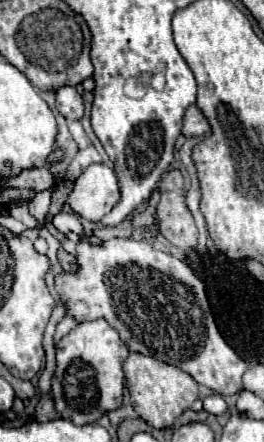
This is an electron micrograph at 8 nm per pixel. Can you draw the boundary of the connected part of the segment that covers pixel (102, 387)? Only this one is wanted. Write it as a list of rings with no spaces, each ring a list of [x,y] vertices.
[[[106,319],[78,323],[68,335],[64,335],[56,345],[56,371],[52,377],[52,399],[60,417],[70,419],[76,425],[88,425],[96,423],[108,411],[122,407],[122,363],[128,353],[126,343]]]

